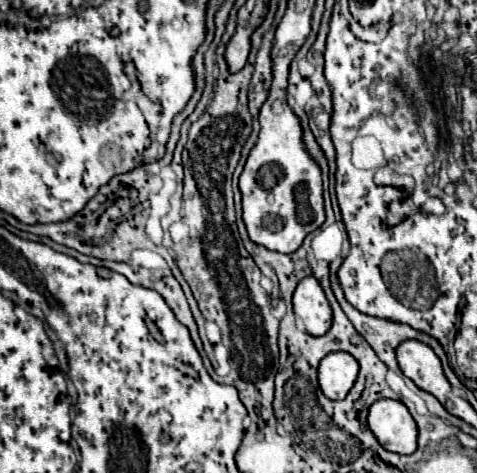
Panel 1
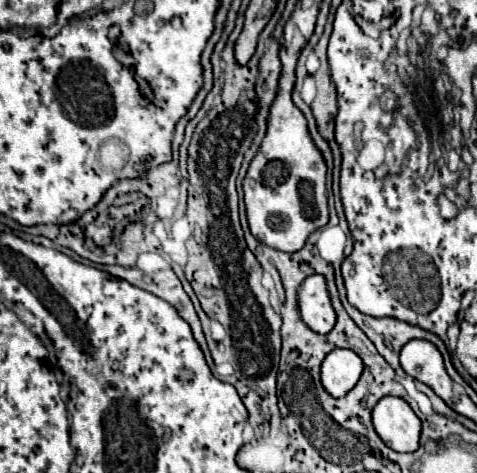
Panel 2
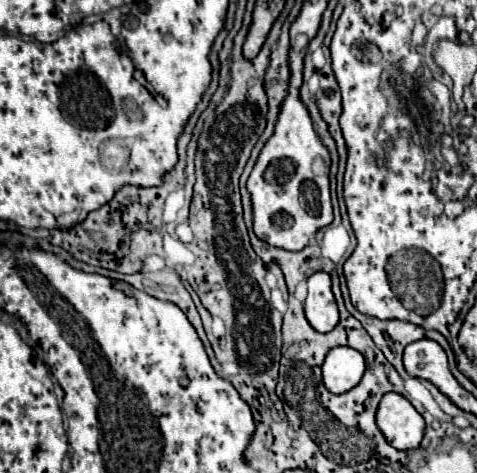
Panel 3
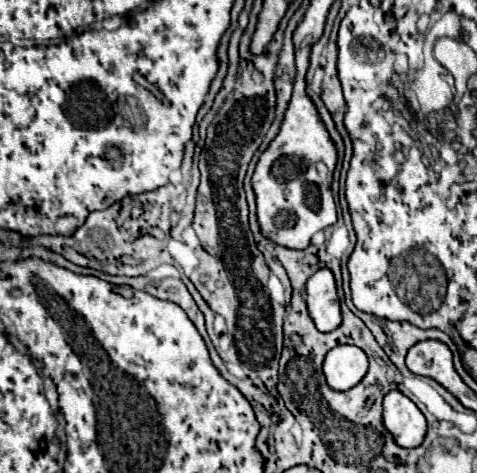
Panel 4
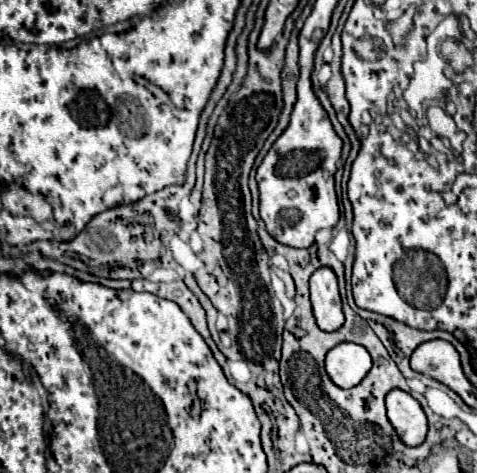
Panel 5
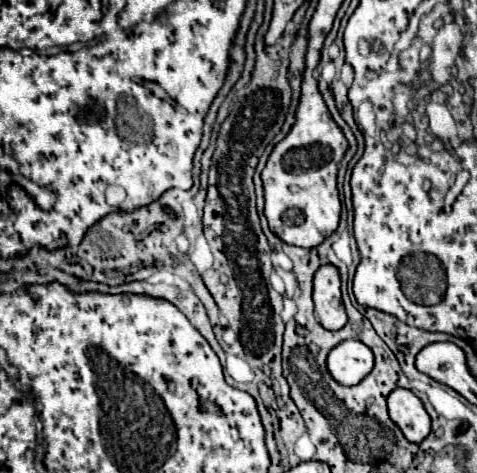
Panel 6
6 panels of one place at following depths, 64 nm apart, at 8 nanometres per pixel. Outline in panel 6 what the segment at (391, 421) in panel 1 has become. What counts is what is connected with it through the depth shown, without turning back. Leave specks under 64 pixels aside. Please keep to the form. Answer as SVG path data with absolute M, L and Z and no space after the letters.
M392 390L388 396L388 414L408 442L420 444L430 434L430 416L412 390Z

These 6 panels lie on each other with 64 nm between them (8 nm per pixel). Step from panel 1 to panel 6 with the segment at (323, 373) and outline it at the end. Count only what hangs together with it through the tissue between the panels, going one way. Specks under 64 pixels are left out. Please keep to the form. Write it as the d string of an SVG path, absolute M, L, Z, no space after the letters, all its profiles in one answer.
M344 340L328 354L328 370L342 386L354 386L370 374L374 366L372 350L358 340Z

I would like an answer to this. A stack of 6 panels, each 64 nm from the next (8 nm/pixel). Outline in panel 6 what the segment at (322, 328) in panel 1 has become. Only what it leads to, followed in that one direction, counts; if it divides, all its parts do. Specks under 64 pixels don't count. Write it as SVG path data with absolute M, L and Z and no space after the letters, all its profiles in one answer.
M326 264L324 268L316 270L312 298L318 322L326 330L340 330L346 324L348 316L340 296L340 276L332 264Z

